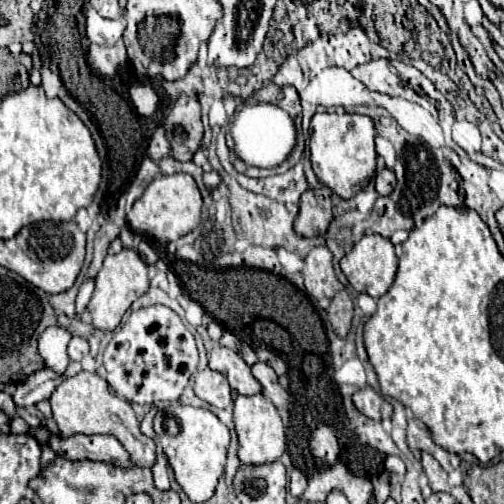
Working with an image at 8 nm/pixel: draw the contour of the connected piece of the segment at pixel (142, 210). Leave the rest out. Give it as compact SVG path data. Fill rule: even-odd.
M188 173L158 175L130 209L128 225L138 233L148 233L156 237L158 241L176 241L198 227L200 211L202 211L202 197L192 175Z

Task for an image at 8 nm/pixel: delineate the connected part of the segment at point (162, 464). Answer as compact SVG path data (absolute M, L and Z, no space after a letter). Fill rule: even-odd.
M158 450L156 455L156 465L152 467L152 473L154 473L154 483L158 489L170 489L170 483L168 483L168 461L162 450Z

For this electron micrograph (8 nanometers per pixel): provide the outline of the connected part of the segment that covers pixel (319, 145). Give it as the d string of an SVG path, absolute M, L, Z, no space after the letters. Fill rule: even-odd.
M316 113L310 123L310 153L312 169L320 183L342 199L354 197L364 189L376 173L376 151L374 151L374 121L366 115L356 113Z

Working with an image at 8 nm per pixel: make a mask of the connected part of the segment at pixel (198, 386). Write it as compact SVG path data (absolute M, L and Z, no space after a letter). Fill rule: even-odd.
M212 369L200 371L194 381L194 391L200 399L208 401L210 405L214 405L218 409L226 409L232 405L228 379L218 371L212 371Z

